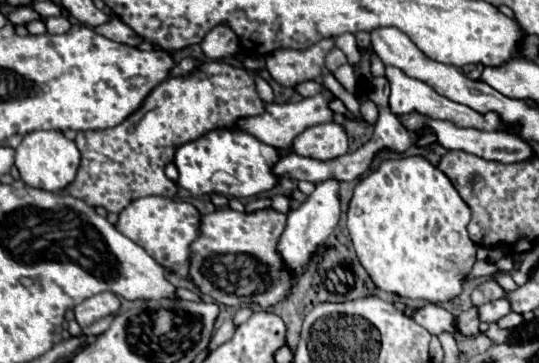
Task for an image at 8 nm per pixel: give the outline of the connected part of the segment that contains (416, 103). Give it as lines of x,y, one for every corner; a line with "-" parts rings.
386,66
386,74
384,76
390,80
390,88
392,88
392,92
390,92
390,108
398,116
404,116
404,114
410,114
410,112
418,112
418,114
430,116
434,120
450,120
452,124
458,124
460,128
478,128
478,130
488,130
488,132
500,132
502,130
502,120
498,120
496,112
480,114
480,112
474,112
472,108
466,108
464,104
452,102
446,96
438,94
428,84
406,76
400,68

